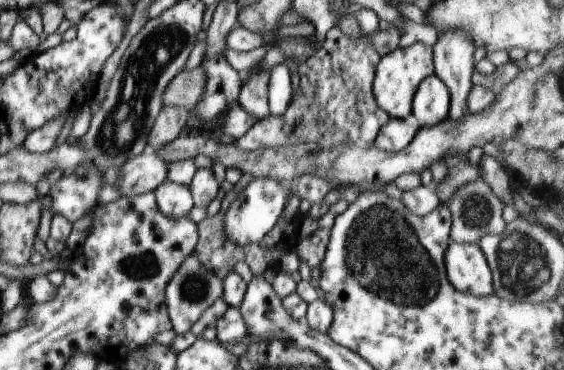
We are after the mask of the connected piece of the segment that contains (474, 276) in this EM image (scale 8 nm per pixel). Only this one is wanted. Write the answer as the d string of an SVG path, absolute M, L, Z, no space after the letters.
M449 243L442 265L454 290L479 297L494 294L492 275L477 243Z

